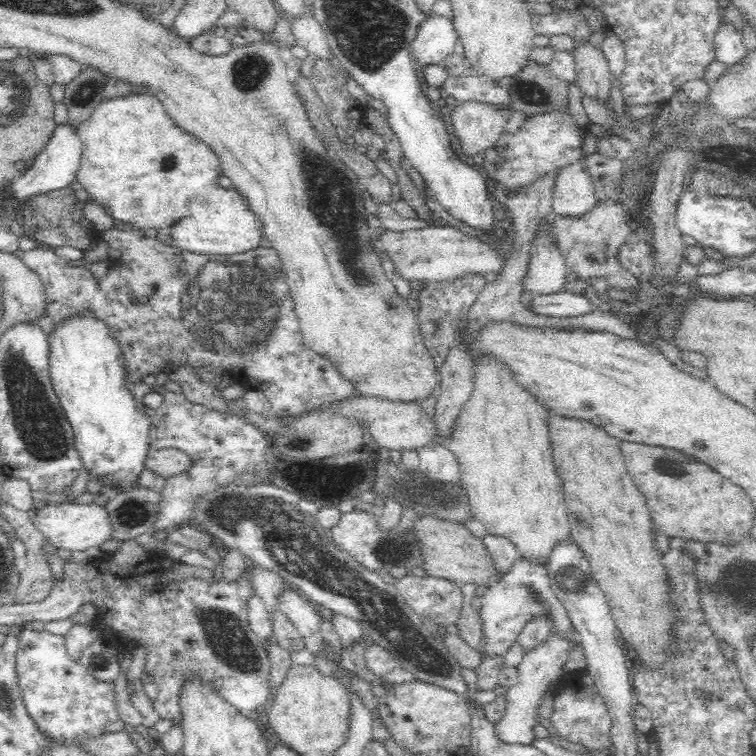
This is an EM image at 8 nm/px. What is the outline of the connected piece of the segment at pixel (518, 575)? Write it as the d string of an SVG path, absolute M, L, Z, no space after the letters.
M520 559L506 576L488 585L488 589L481 596L480 609L476 611L476 615L481 622L481 634L476 648L480 662L488 658L504 657L517 642L522 630L532 624L534 619L546 619L549 622L550 638L559 638L565 642L568 657L582 646L581 635L575 630L567 608L551 589L547 570Z

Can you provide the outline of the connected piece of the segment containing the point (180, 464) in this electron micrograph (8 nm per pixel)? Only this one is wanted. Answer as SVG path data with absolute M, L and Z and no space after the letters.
M150 449L145 458L145 465L148 470L169 479L180 473L188 473L192 468L193 460L178 449Z

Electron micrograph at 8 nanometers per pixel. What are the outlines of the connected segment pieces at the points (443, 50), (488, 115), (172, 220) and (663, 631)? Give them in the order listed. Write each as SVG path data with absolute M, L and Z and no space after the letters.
M430 14L418 26L411 57L421 64L438 65L459 50L459 37L450 18Z
M457 102L450 113L460 152L476 156L489 150L500 138L508 113L481 102Z
M132 93L127 97L102 101L102 104L90 114L90 118L75 130L75 134L81 143L80 163L76 172L76 180L88 192L88 201L96 202L96 204L103 206L106 213L113 220L130 224L130 227L136 227L142 230L154 229L156 231L160 230L160 228L168 228L170 226L169 236L172 238L172 244L174 246L201 255L232 256L260 247L260 240L263 237L262 223L250 210L250 207L245 204L243 196L233 186L227 189L219 185L218 177L221 175L221 170L216 154L213 154L212 150L208 149L208 146L200 143L196 137L184 133L168 114L166 114L162 103L152 95Z
M549 413L544 418L544 423L548 427L548 438L550 441L550 450L552 455L552 465L554 465L554 473L558 477L558 483L567 505L567 518L571 527L571 538L572 542L576 544L576 547L584 554L584 557L588 560L589 566L591 567L591 574L593 580L597 582L597 585L602 589L604 598L608 603L608 608L615 622L615 628L622 633L626 646L630 646L630 643L636 647L637 650L637 661L641 661L642 658L645 660L653 660L660 664L662 662L662 649L667 644L667 637L669 636L669 622L670 620L670 607L668 607L668 601L666 601L666 588L665 581L665 569L661 564L661 558L654 551L653 535L651 534L651 517L648 513L647 505L645 504L646 498L638 491L638 488L633 483L632 477L628 472L624 455L621 449L621 441L613 436L610 436L601 426L596 426L591 420L584 420L577 416L562 416L561 414Z

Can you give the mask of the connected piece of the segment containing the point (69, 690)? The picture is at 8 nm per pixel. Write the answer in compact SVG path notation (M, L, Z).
M25 627L18 630L18 640L16 668L24 700L33 720L46 734L63 740L90 738L100 735L109 721L118 720L110 695L112 685L96 680L80 663L70 661L63 636Z

